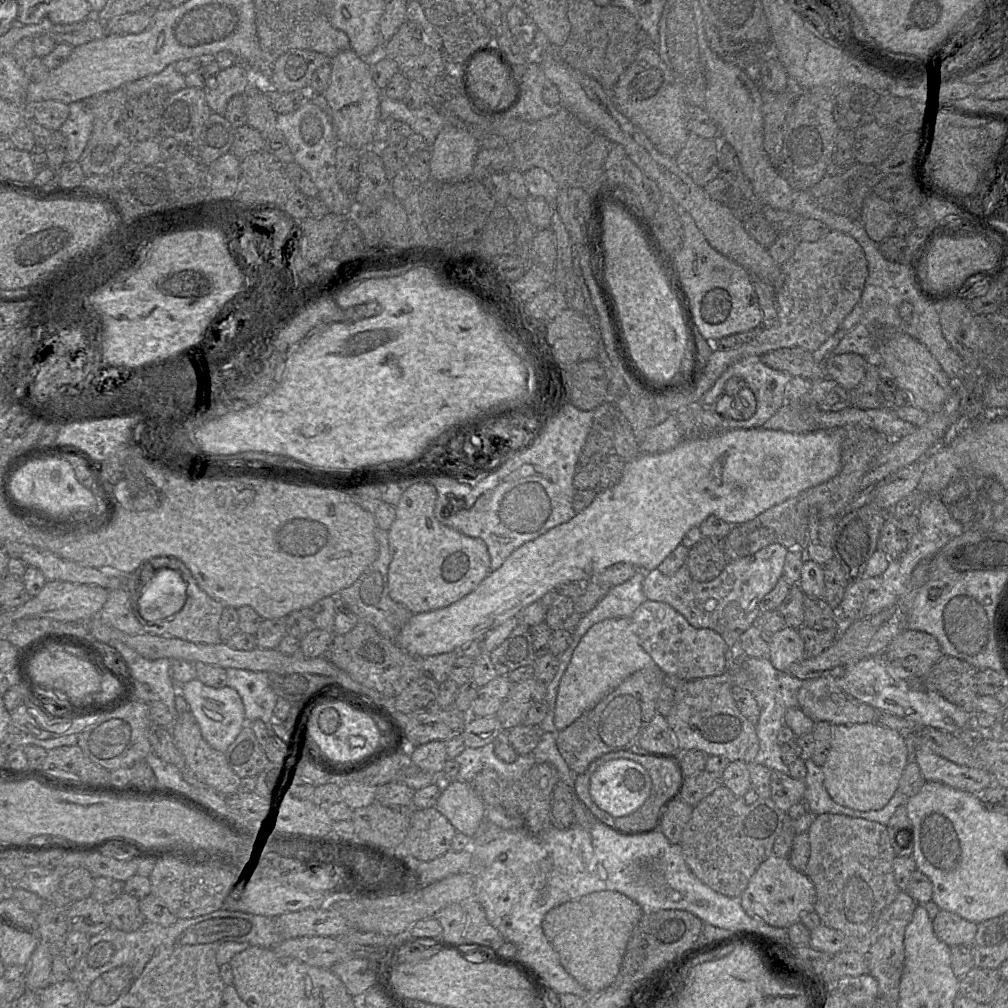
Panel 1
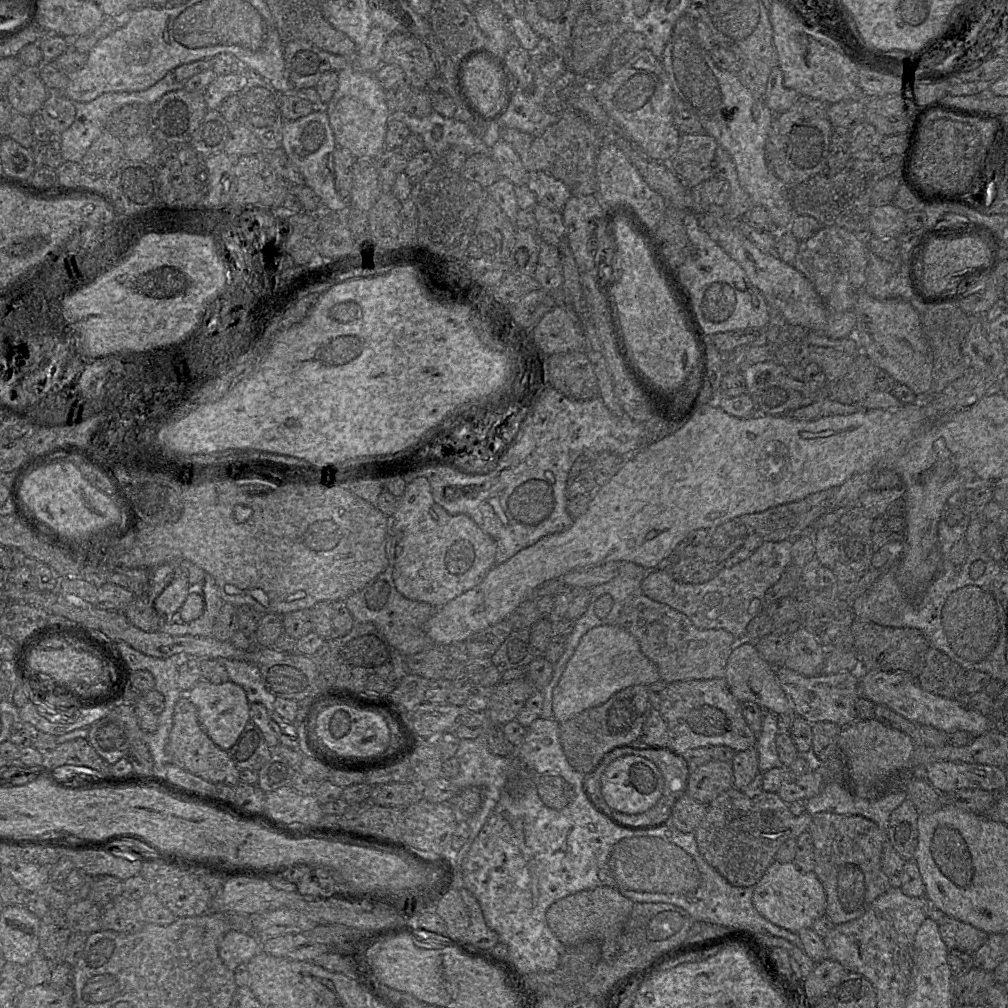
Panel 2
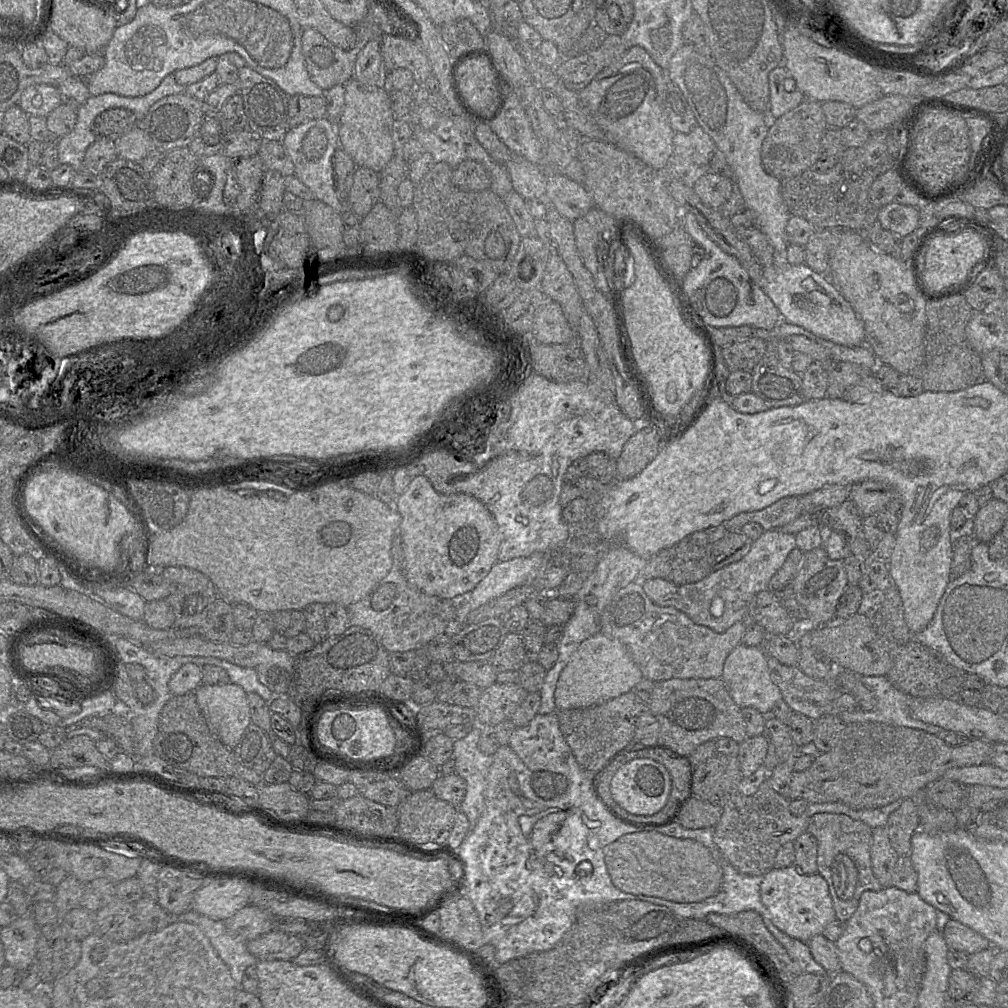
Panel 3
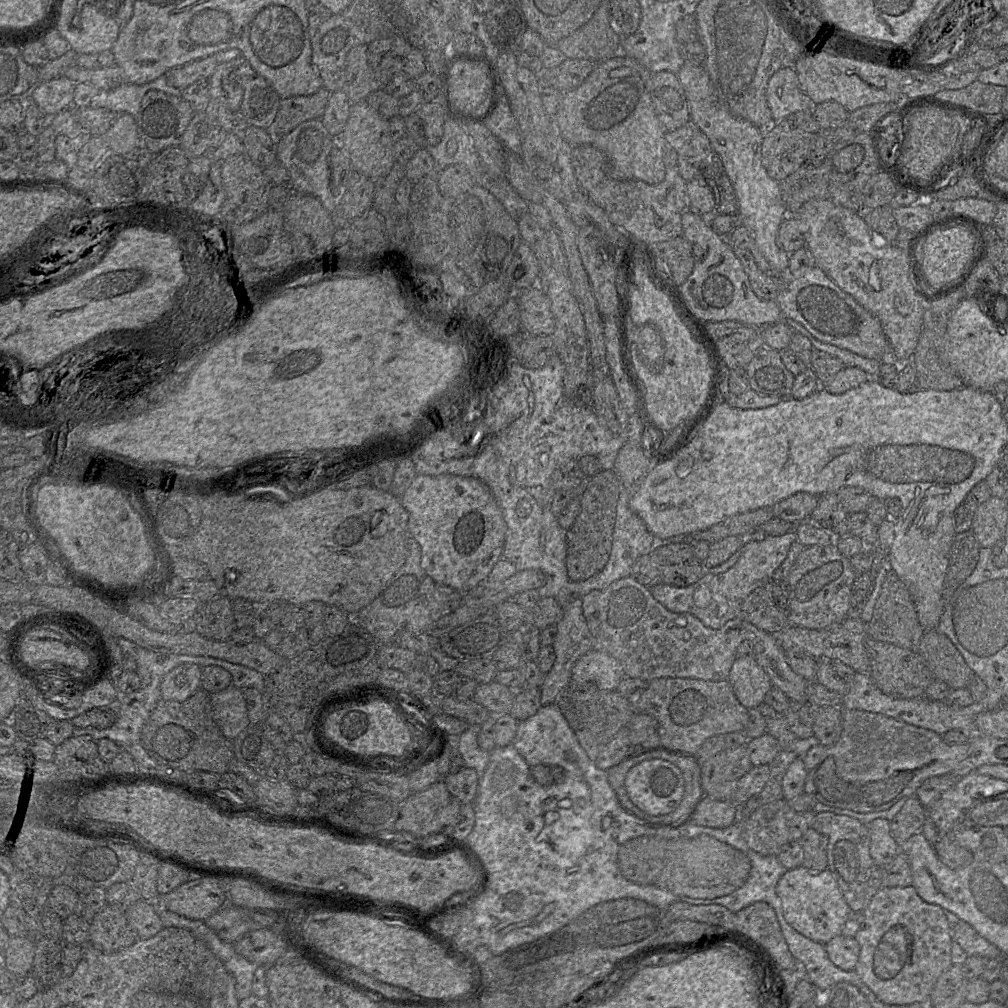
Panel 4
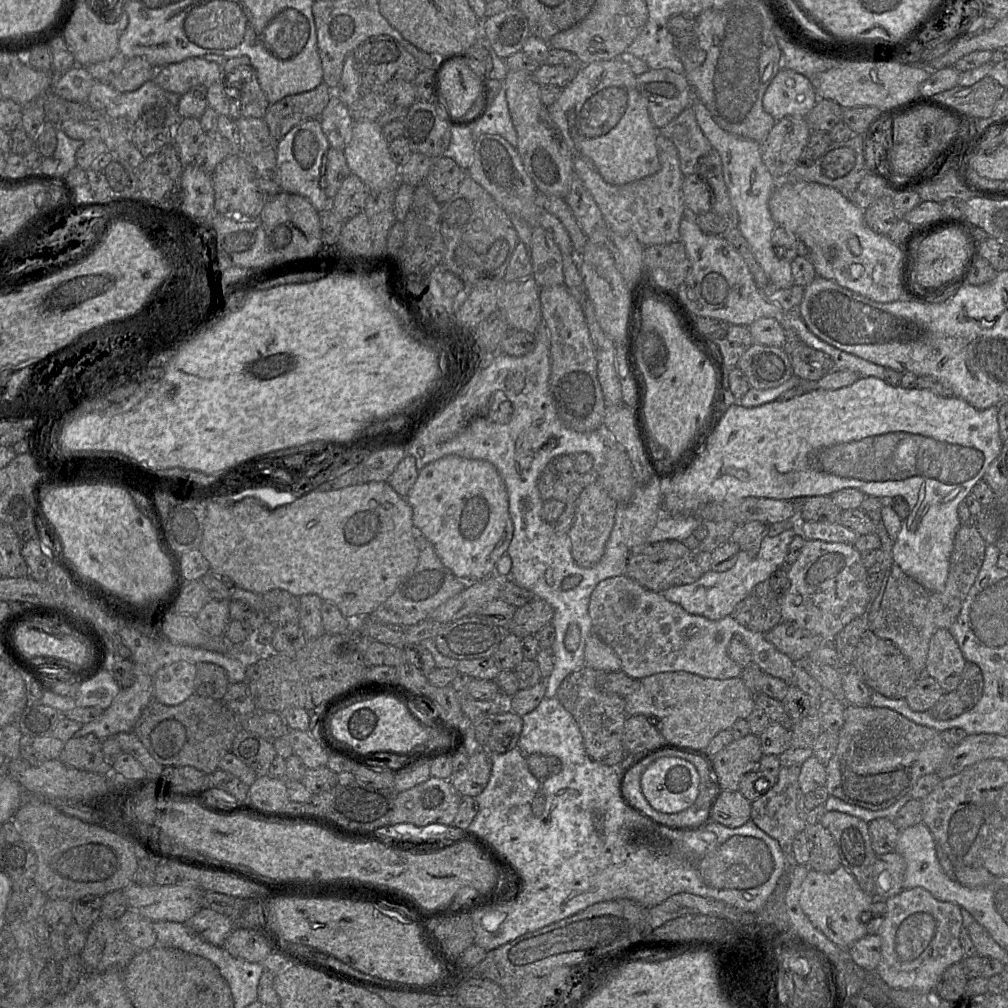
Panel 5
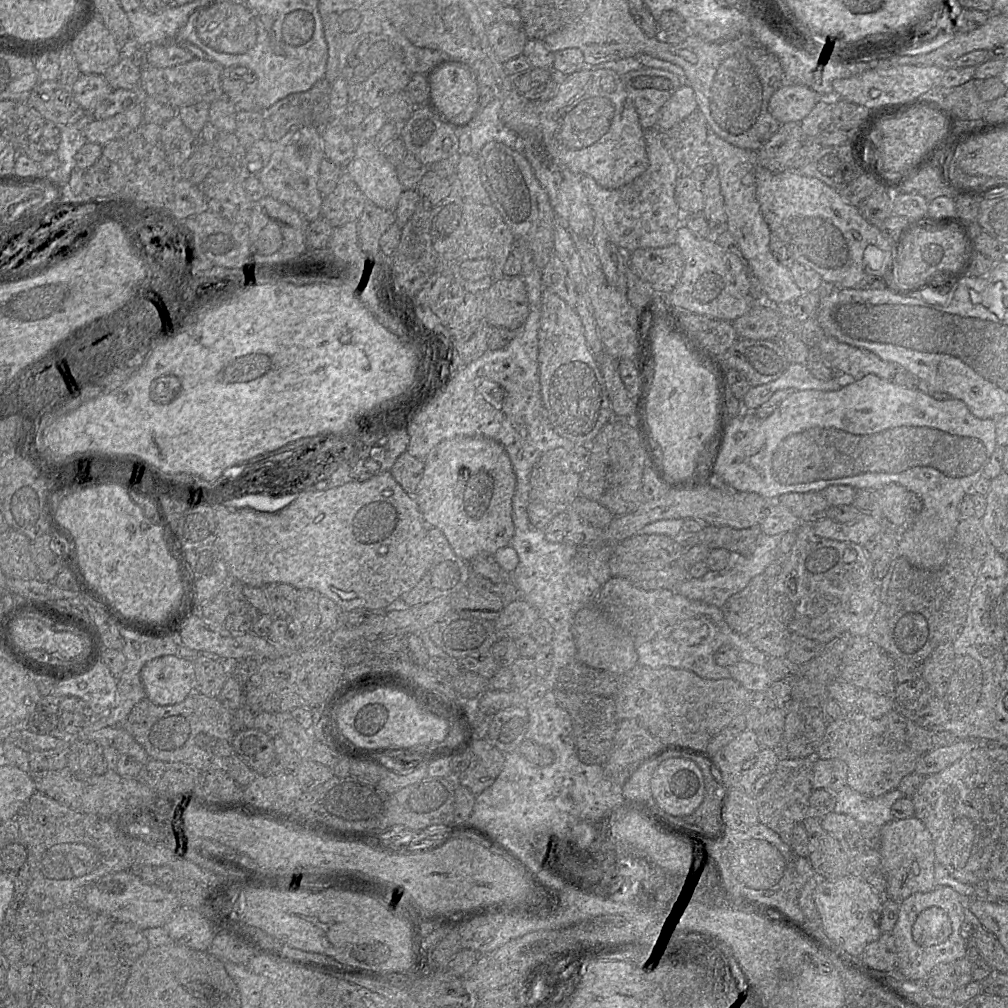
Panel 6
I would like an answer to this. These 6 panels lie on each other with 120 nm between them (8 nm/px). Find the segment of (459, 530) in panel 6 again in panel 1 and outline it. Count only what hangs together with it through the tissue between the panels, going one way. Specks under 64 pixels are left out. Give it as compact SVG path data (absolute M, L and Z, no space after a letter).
M426 481L415 482L407 488L401 495L399 502L395 506L396 516L388 530L388 542L391 550L391 562L388 568L388 592L391 599L404 605L413 614L428 612L449 606L450 604L463 598L472 592L490 573L490 556L485 542L480 538L472 538L440 523L434 515L434 506L437 499L437 491L434 486L426 484Z

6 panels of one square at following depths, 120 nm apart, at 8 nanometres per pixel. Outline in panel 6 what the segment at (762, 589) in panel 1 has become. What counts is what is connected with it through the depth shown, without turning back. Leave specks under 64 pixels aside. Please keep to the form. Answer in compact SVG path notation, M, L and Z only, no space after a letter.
M760 533L756 539L754 551L749 556L731 552L728 565L720 571L709 571L701 578L688 578L681 583L676 592L690 600L701 601L721 608L732 595L742 591L757 575L763 574L767 567L777 559L777 548L782 535L766 535Z

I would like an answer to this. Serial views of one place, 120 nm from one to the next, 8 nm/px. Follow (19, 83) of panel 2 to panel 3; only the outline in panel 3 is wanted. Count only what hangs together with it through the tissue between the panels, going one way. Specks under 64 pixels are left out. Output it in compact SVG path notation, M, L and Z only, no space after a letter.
M40 84L26 88L20 98L18 106L28 116L46 118L63 102L63 97L57 86Z

